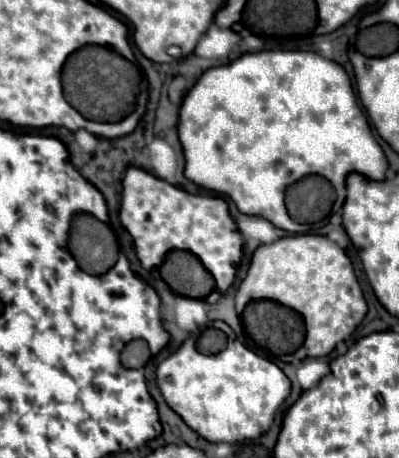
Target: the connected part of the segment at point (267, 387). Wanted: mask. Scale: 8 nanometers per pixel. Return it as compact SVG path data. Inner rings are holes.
M191 336L183 346L157 366L157 384L167 400L167 404L185 420L185 424L195 430L207 442L243 442L263 436L273 424L277 408L285 402L291 392L291 382L283 370L271 360L255 354L237 338L229 340L227 348L219 354L205 356L197 350L197 338Z

